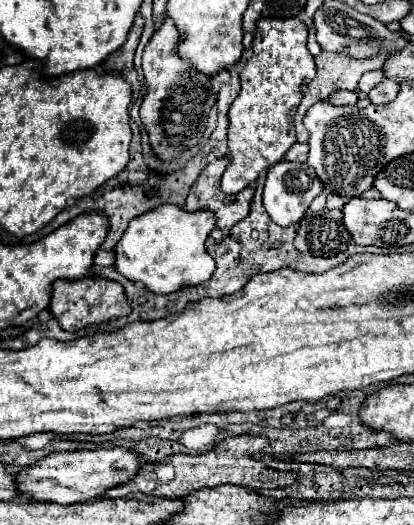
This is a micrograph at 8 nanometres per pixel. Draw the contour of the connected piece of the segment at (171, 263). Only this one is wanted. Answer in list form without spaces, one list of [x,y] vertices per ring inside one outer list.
[[[160,206],[132,220],[120,244],[116,244],[116,272],[130,282],[142,282],[154,294],[172,294],[186,286],[206,282],[214,272],[214,260],[206,252],[206,238],[214,230],[214,214],[206,210],[186,212],[178,206]]]

